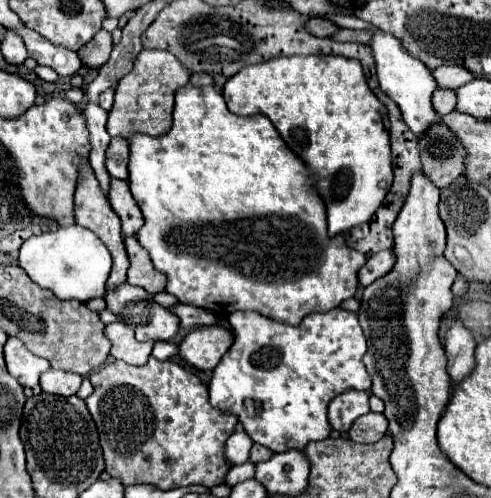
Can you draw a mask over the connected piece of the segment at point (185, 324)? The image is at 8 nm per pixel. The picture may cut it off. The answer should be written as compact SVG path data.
M176 304L170 310L180 318L182 328L212 326L218 322L218 318L210 310L204 310L204 308L196 308L196 306L188 306L188 304Z

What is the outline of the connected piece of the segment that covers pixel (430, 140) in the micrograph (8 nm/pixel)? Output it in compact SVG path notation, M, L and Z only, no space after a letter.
M442 120L432 124L418 138L418 148L422 170L438 188L448 186L458 176L464 174L466 166L464 144L456 136L456 132L450 130Z

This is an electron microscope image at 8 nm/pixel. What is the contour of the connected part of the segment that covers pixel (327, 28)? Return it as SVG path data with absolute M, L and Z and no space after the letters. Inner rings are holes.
M308 18L306 20L306 32L314 34L314 36L332 36L336 30L340 30L334 22L330 22L328 18Z

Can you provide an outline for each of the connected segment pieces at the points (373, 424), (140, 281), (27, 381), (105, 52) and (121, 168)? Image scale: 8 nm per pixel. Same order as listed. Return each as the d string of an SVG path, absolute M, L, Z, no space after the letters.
M368 412L364 416L360 416L352 428L348 430L348 436L354 440L354 442L360 442L360 444L370 444L370 442L376 442L380 440L388 430L388 420L384 418L384 414L374 414L374 412Z
M124 236L124 244L128 250L128 258L130 258L128 282L132 286L140 286L140 288L148 290L150 294L162 292L166 278L164 278L164 274L154 270L152 260L148 258L148 254L144 254L144 250L140 250L140 244L136 242L136 238Z
M10 336L6 346L4 346L4 358L6 358L8 372L22 386L28 386L28 388L34 388L38 384L40 374L50 368L50 364L44 358L32 354L24 346L24 342L20 338L14 338L14 336Z
M100 30L86 46L82 46L78 50L78 56L82 60L82 64L90 66L90 68L100 68L112 52L112 36L106 30Z
M114 136L106 150L106 168L114 178L128 178L128 142L122 136Z

